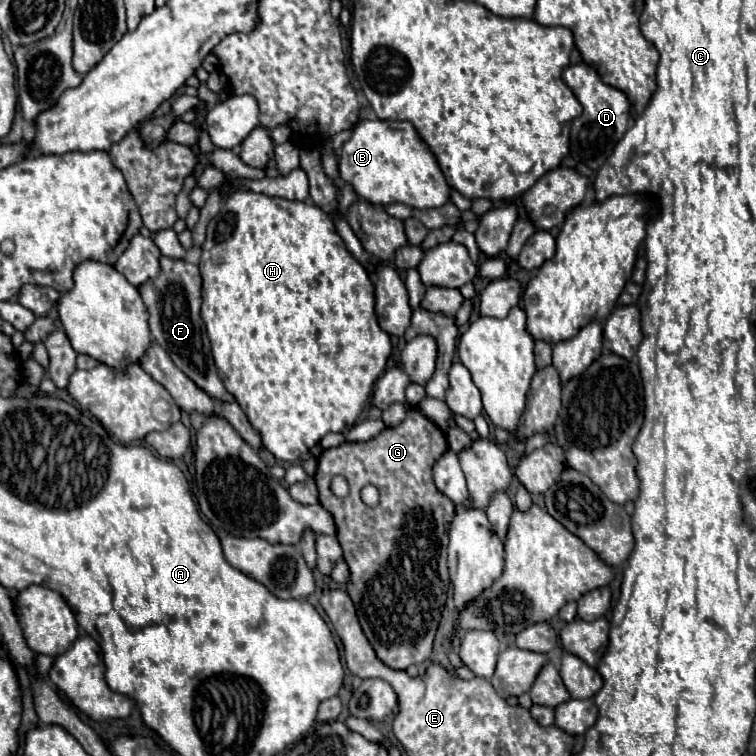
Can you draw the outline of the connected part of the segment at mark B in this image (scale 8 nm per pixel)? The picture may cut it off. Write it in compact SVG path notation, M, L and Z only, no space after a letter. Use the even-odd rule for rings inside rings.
M362 120L354 126L352 138L342 146L340 178L348 182L356 194L372 204L390 206L406 204L416 210L440 208L450 200L450 186L430 152L428 144L418 136L410 122L394 120Z

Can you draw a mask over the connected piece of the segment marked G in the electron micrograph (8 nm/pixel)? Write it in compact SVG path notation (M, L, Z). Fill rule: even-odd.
M410 408L406 418L398 426L384 428L376 438L368 442L344 442L338 448L324 450L320 456L322 462L318 460L318 470L314 476L318 486L318 500L334 518L338 542L344 550L344 560L350 568L350 582L346 590L356 606L360 626L368 642L372 644L376 656L394 670L406 670L408 666L420 664L430 658L434 636L446 604L446 592L450 586L446 546L450 520L454 518L454 502L436 490L432 482L432 470L428 466L434 464L446 450L448 440L444 432L430 418L422 416L418 408ZM336 474L342 474L350 484L350 494L346 498L336 498L330 490L330 480ZM366 484L376 486L380 492L380 502L374 508L366 506L360 498L360 490Z

